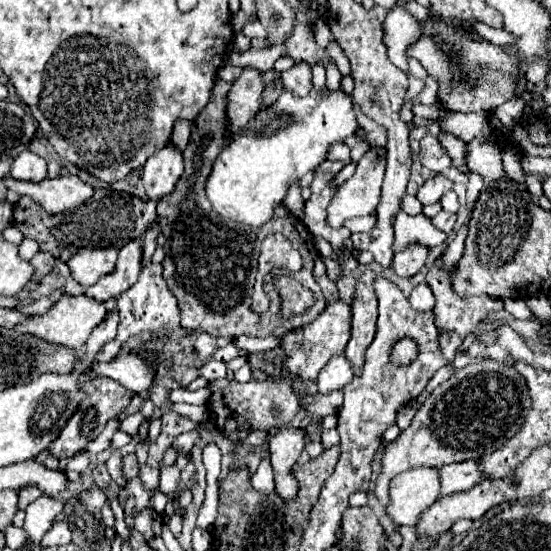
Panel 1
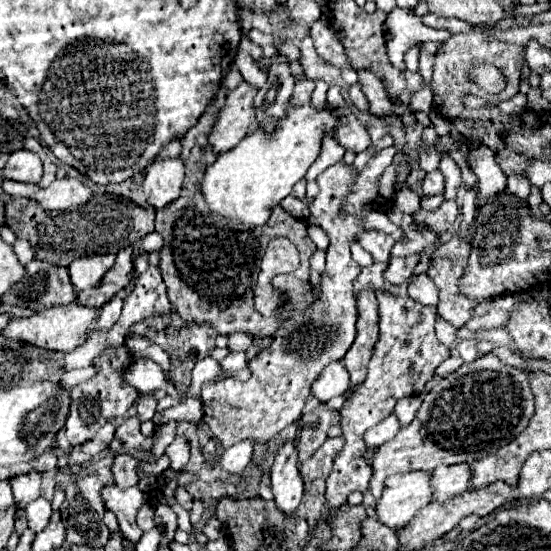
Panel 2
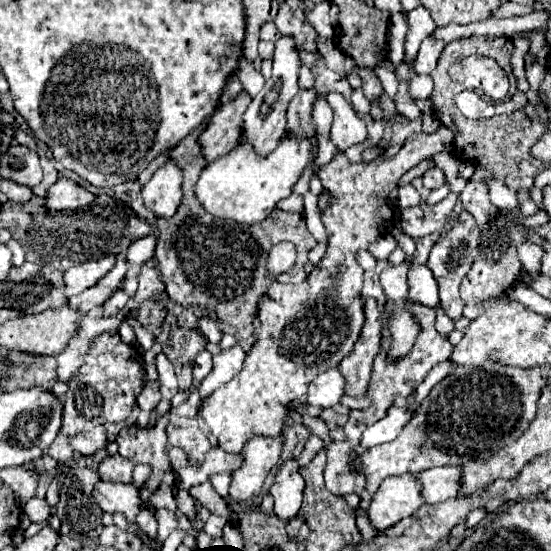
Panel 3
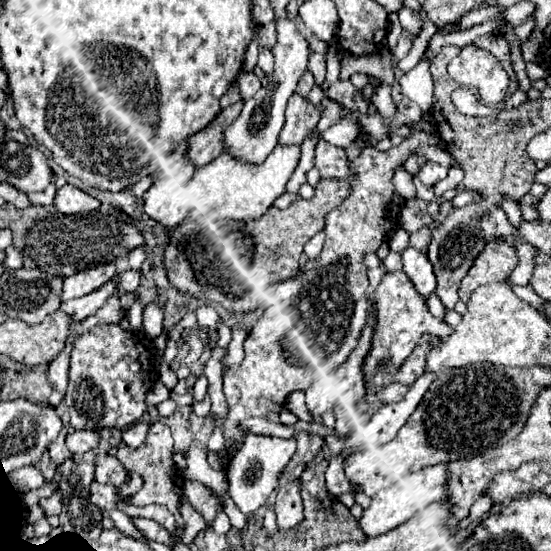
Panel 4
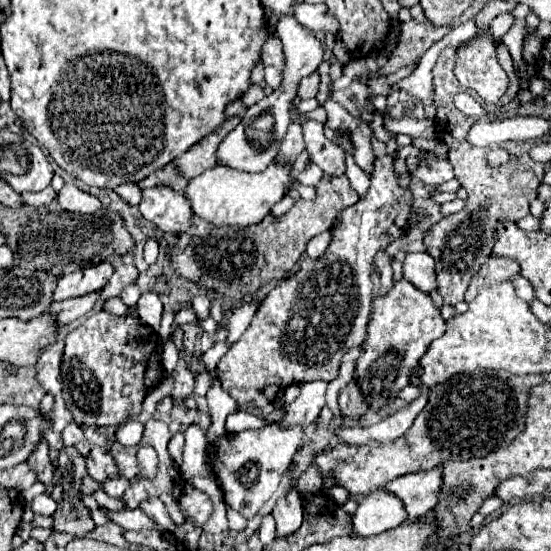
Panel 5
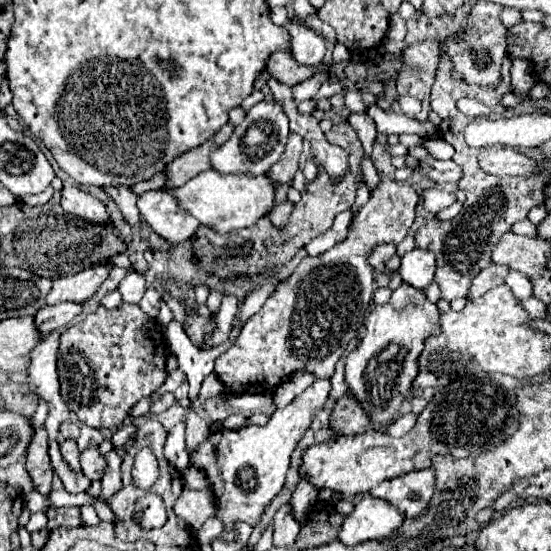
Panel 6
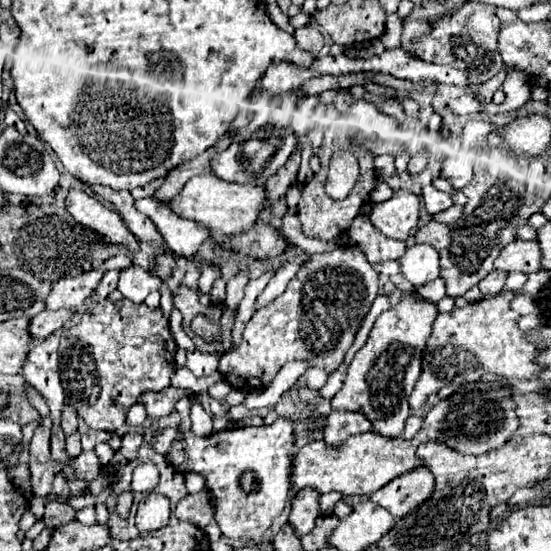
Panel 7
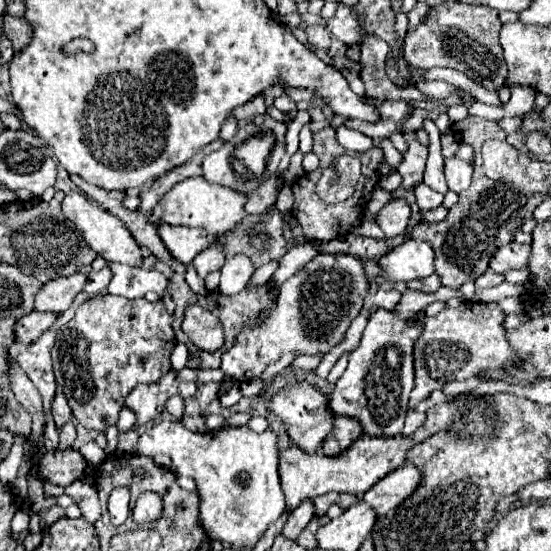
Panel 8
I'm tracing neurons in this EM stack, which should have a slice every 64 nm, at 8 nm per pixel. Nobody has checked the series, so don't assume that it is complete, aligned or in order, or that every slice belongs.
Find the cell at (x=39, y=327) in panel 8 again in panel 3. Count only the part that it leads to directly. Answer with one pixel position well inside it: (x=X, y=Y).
(x=97, y=296)

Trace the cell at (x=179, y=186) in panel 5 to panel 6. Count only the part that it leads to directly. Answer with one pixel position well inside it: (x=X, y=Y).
(x=158, y=182)

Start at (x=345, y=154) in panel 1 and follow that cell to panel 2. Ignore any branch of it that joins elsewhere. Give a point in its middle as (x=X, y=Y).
(x=331, y=152)

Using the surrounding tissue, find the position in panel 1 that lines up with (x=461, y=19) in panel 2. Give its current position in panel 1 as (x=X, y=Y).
(x=461, y=19)

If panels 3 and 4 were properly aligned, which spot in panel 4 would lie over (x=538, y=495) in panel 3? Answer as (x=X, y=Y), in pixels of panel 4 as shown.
(x=536, y=492)

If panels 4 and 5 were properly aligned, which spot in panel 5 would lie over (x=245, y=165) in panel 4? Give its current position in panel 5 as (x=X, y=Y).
(x=247, y=168)

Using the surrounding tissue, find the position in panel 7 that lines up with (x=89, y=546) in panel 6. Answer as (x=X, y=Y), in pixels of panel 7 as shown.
(x=93, y=547)

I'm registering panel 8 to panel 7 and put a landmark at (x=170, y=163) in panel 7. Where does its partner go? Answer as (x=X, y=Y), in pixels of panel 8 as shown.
(x=166, y=162)

